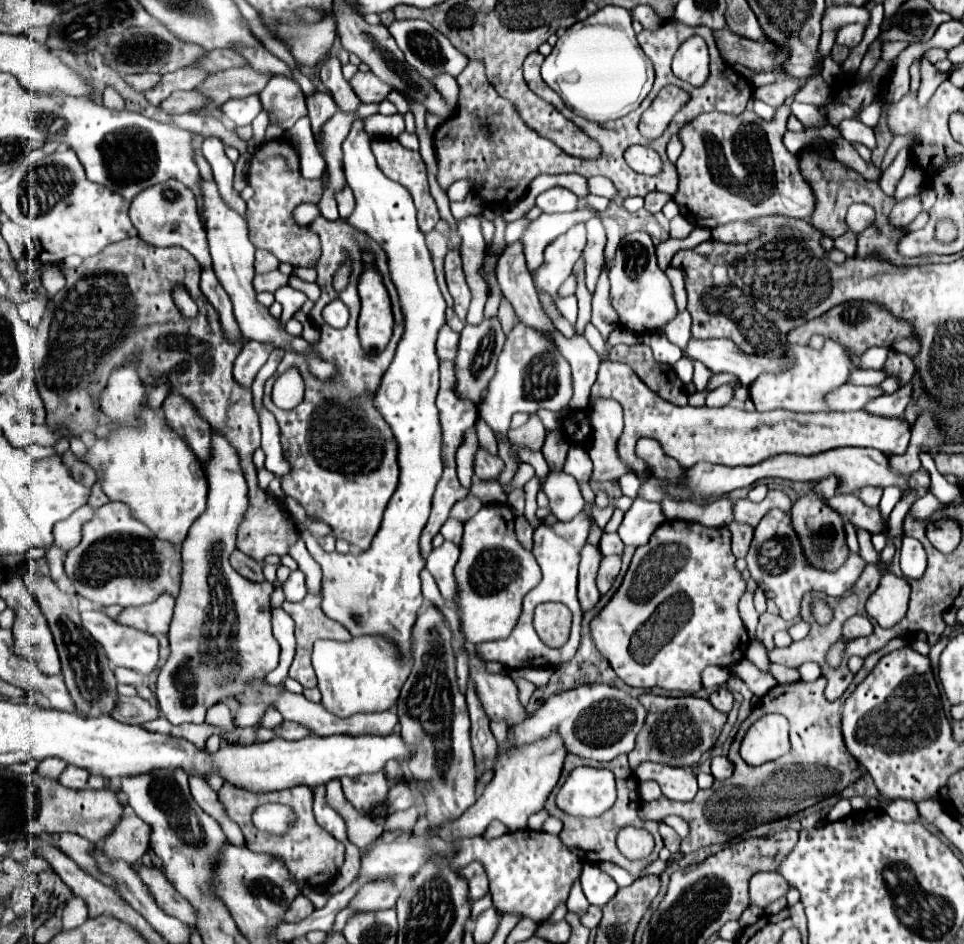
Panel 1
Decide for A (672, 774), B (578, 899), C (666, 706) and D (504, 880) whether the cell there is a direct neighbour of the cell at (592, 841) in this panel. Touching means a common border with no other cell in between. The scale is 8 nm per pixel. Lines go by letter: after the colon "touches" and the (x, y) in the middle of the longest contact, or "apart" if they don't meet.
A: touches (636, 776)
B: apart
C: touches (628, 764)
D: touches (570, 849)

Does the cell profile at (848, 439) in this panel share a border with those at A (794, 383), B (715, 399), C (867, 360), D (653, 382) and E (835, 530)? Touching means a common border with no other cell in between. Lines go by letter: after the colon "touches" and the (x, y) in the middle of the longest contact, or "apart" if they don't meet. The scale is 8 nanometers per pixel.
A: touches (791, 411)
B: touches (717, 406)
C: apart
D: touches (646, 384)
E: apart

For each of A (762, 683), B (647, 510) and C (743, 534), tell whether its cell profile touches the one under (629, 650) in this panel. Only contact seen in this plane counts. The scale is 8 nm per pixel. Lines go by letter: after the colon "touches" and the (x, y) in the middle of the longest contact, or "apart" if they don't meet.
A: touches (736, 661)
B: touches (652, 534)
C: touches (731, 542)

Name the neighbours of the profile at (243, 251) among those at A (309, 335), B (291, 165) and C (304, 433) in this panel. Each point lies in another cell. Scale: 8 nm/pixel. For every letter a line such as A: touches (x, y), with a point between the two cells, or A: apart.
A: touches (305, 340)
B: touches (248, 234)
C: touches (308, 364)

